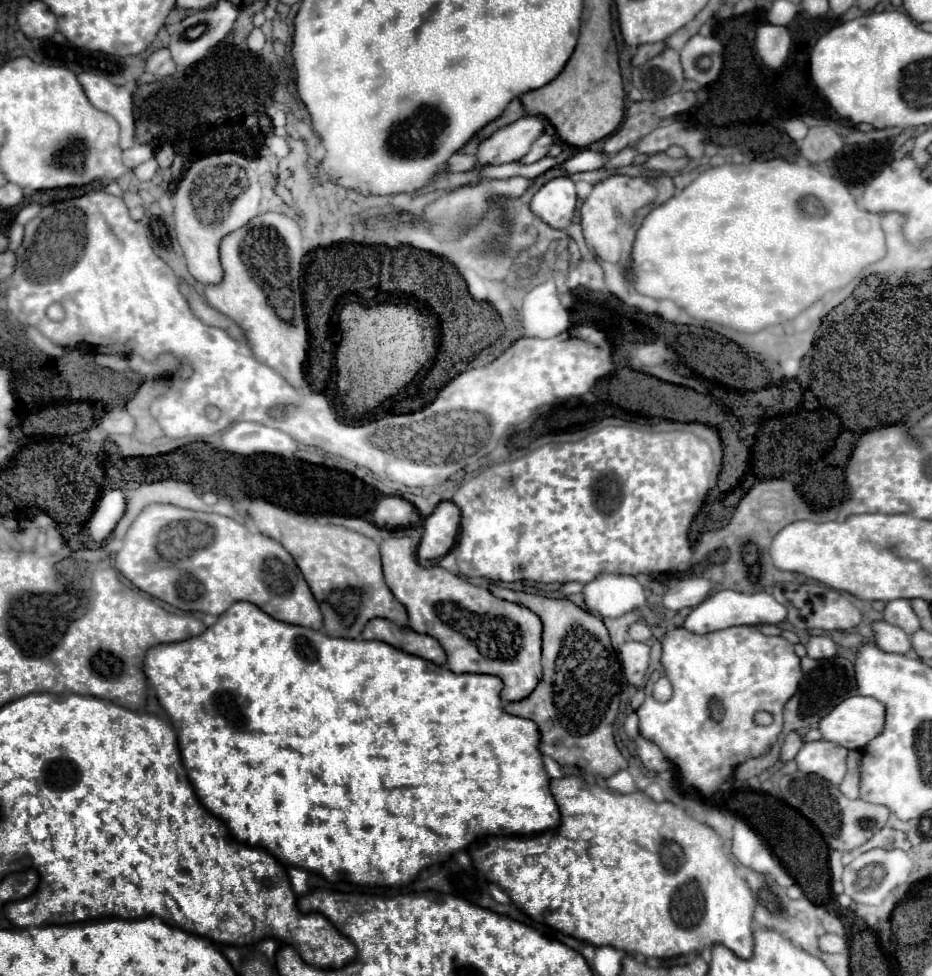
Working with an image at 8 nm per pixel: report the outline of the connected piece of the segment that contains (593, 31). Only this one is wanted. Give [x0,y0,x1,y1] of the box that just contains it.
[522,10,624,148]

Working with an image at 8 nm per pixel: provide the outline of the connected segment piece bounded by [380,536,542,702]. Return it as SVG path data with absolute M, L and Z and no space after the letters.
M408 536L388 538L380 544L386 584L400 604L408 610L410 628L434 636L446 650L446 668L464 674L494 674L504 682L500 698L504 702L524 700L532 694L542 678L542 622L526 606L500 600L486 588L478 588L468 580L440 566L420 566Z

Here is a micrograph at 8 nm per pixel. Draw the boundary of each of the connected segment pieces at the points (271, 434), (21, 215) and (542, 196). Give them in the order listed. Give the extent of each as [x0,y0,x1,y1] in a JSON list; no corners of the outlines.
[[222,422,298,456],[16,204,40,226],[530,176,576,230]]

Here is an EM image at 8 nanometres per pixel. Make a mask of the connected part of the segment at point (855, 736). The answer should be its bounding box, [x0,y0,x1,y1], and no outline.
[820,696,884,750]

